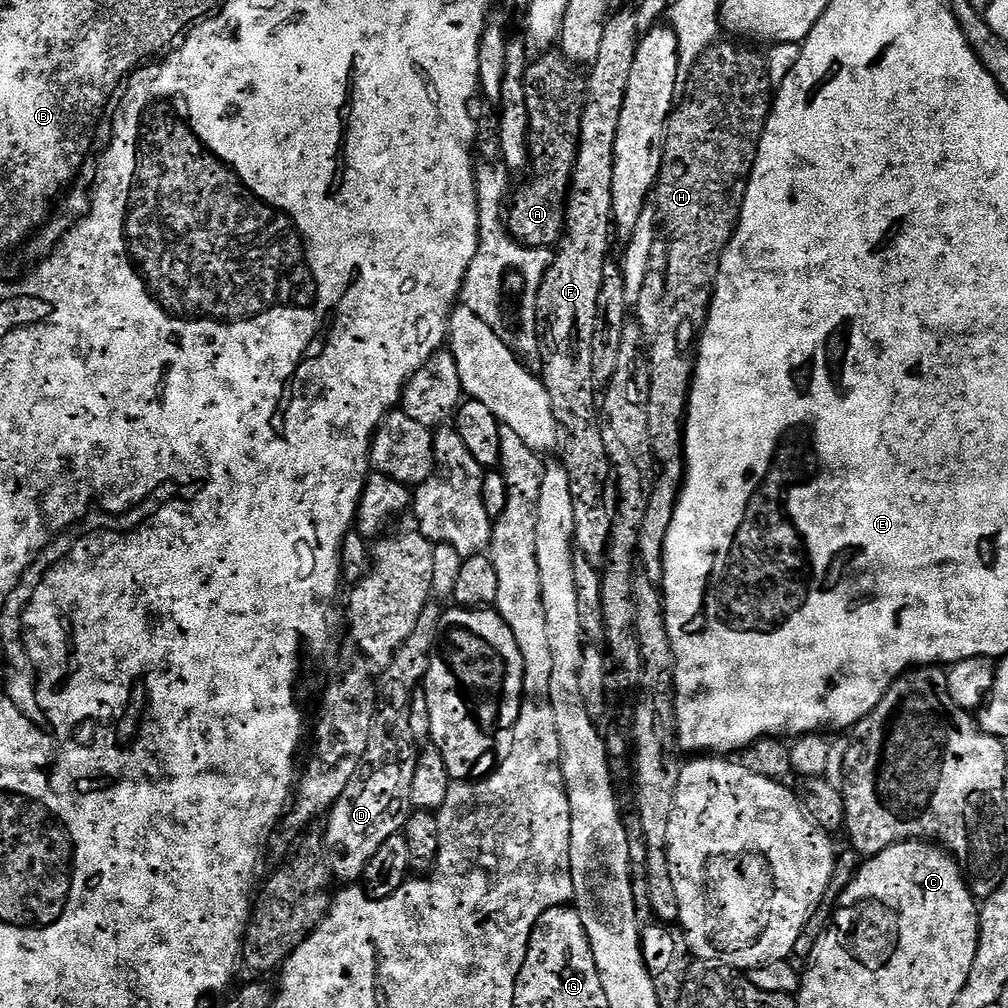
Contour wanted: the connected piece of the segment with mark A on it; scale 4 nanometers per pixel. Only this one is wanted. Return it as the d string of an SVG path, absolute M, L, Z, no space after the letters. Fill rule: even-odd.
M548 50L529 63L526 70L526 110L530 110L530 130L528 131L528 147L530 149L530 172L534 175L521 186L520 189L515 189L514 195L510 200L510 207L506 212L508 222L508 232L518 241L519 244L526 248L535 248L537 250L548 250L560 243L560 235L564 233L564 206L568 198L568 188L572 185L572 171L574 170L574 162L578 154L578 142L580 141L580 109L582 107L582 84L576 80L568 80L568 68L570 69L569 61L565 60L563 55L556 50Z

